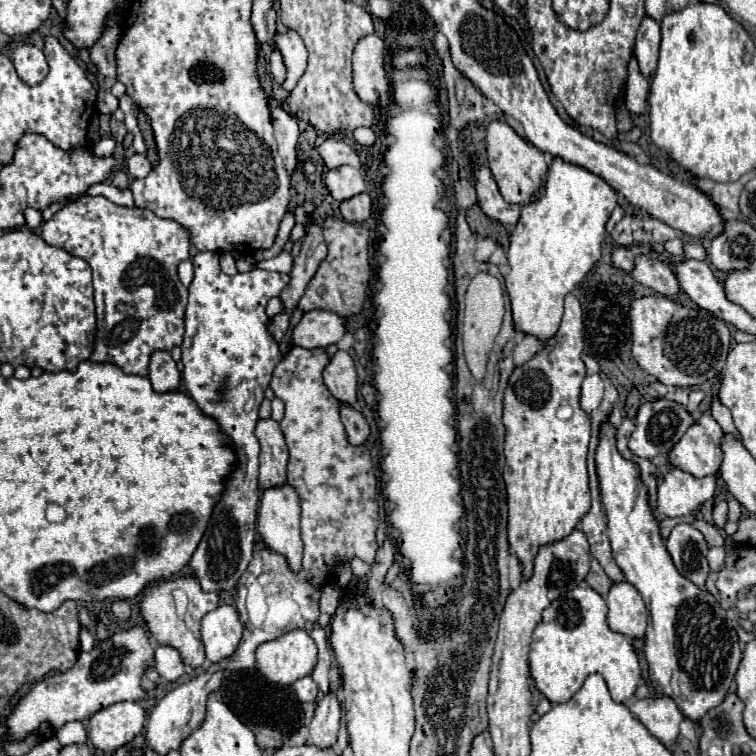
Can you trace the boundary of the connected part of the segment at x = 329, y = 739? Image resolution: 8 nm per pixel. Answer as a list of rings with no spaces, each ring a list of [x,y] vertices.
[[[336,676],[330,682],[330,692],[322,696],[314,718],[310,722],[310,738],[306,744],[314,744],[318,748],[330,748],[336,744],[338,724],[340,724],[340,700],[338,690],[342,686],[342,678]]]

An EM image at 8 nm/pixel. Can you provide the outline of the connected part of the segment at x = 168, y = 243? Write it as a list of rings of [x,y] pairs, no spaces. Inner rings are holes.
[[[80,196],[78,200],[60,208],[50,222],[42,226],[42,238],[46,244],[66,250],[72,256],[78,256],[88,262],[92,268],[92,278],[100,282],[106,302],[106,316],[100,326],[102,332],[96,332],[94,352],[90,360],[94,362],[112,362],[120,366],[126,374],[148,374],[150,356],[154,350],[172,350],[182,344],[184,336],[184,308],[188,290],[178,280],[176,266],[190,258],[190,234],[174,220],[158,218],[150,210],[126,208],[112,204],[104,196]],[[118,304],[126,304],[124,310],[118,310]]]

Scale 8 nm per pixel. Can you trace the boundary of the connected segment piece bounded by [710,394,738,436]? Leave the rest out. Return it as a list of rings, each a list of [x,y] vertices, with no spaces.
[[[716,394],[712,396],[710,414],[712,414],[712,418],[720,424],[720,428],[722,428],[724,432],[730,432],[730,434],[736,434],[736,436],[738,436],[738,432],[736,432],[736,428],[734,428],[734,424],[732,424],[732,416],[730,416],[728,408],[724,408],[724,404],[720,404],[720,400],[718,400]]]

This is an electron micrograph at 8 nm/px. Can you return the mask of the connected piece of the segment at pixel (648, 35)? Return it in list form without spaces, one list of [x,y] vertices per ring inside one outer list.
[[[644,16],[638,36],[636,36],[636,58],[640,62],[640,70],[646,78],[654,76],[658,64],[658,50],[660,50],[660,24],[650,16]]]

